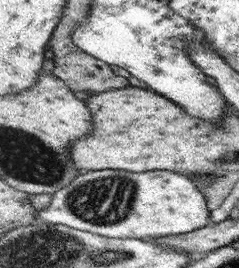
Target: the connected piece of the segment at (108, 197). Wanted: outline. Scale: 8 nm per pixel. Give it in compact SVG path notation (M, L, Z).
M95 170L83 172L71 186L60 190L54 195L53 205L39 212L36 226L42 222L54 225L77 227L79 230L89 230L90 233L102 234L103 237L142 238L155 240L164 236L177 236L201 230L214 223L214 218L205 194L193 178L171 170L153 170L149 172L133 172L129 170Z

